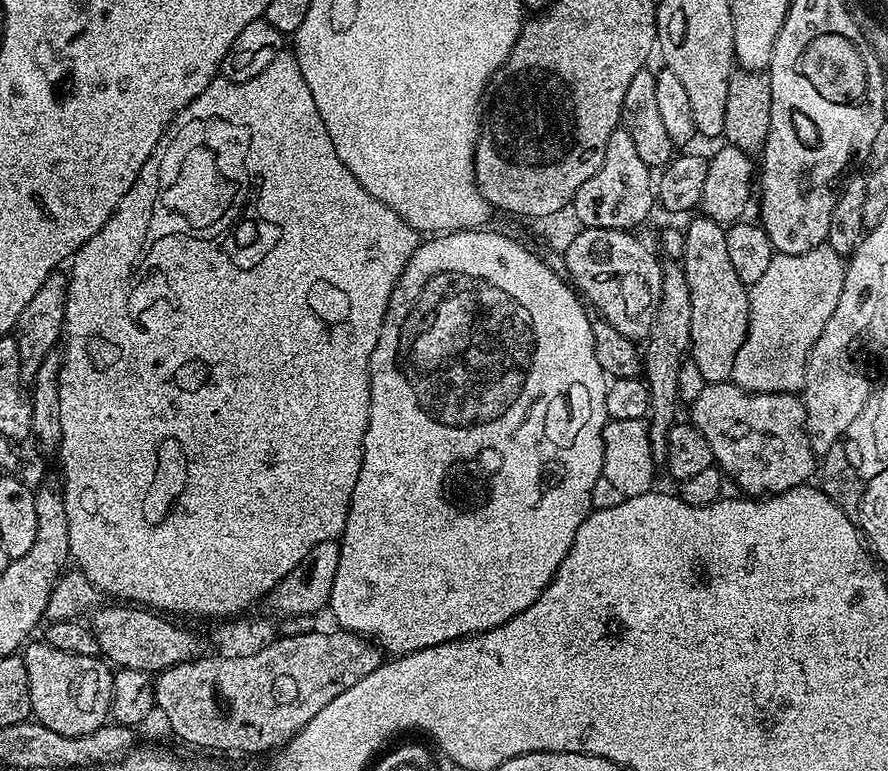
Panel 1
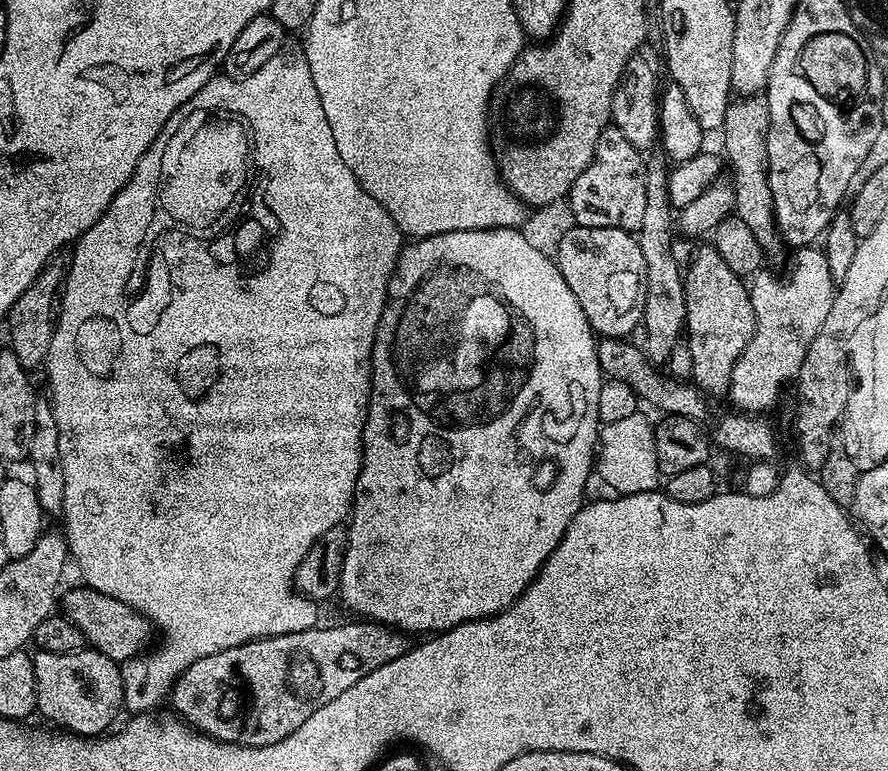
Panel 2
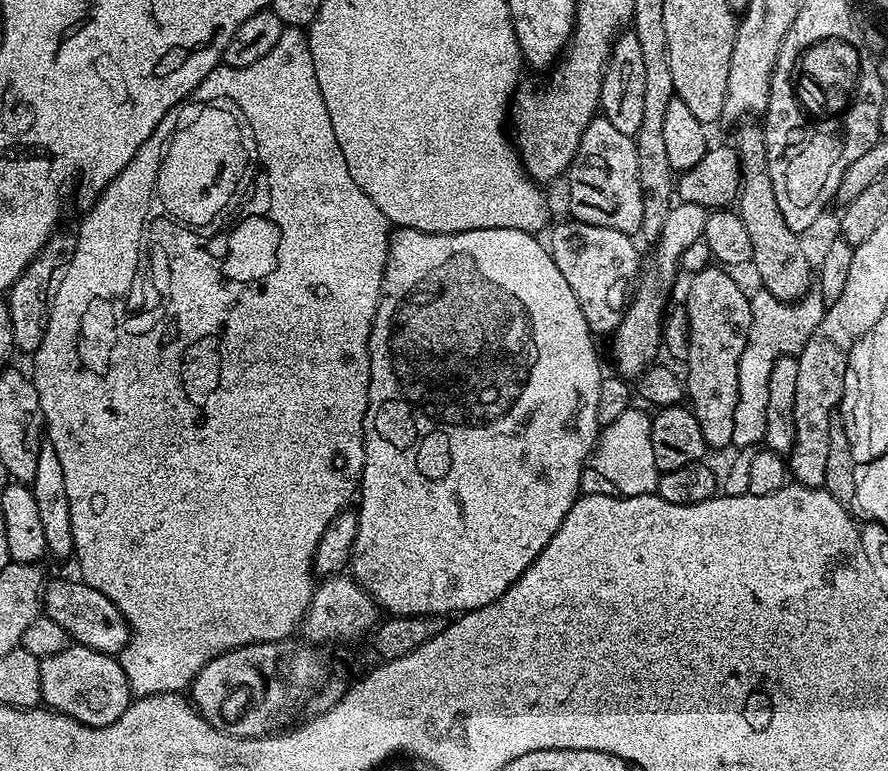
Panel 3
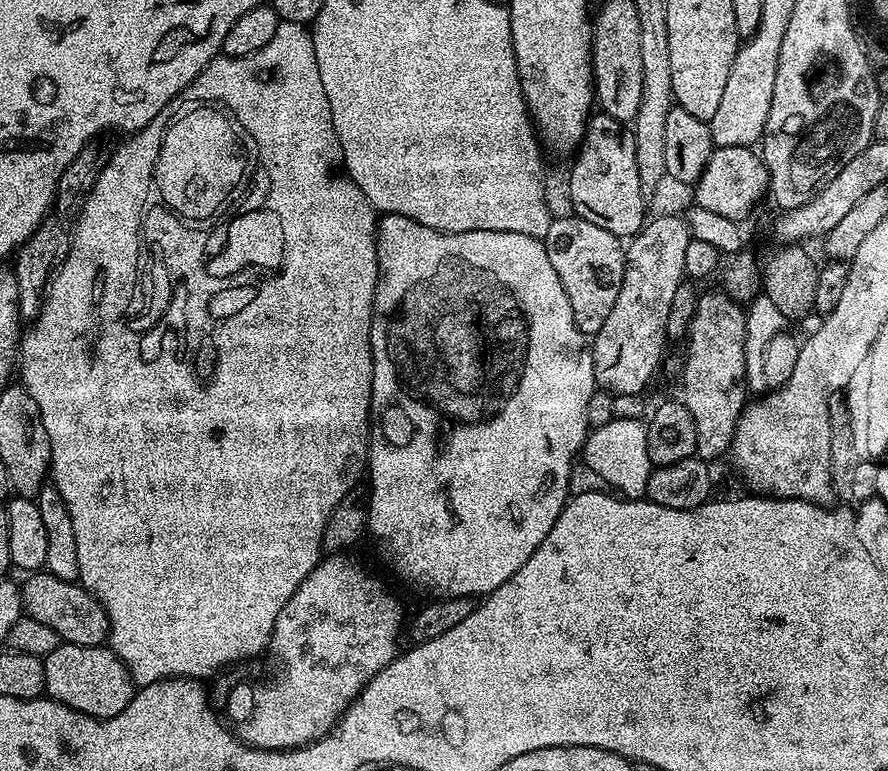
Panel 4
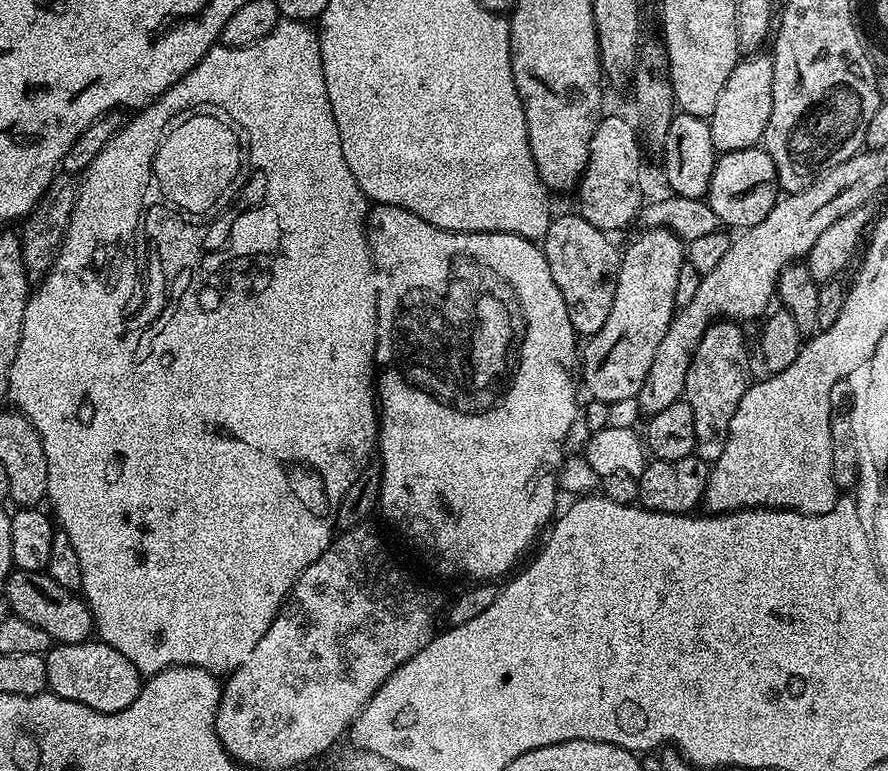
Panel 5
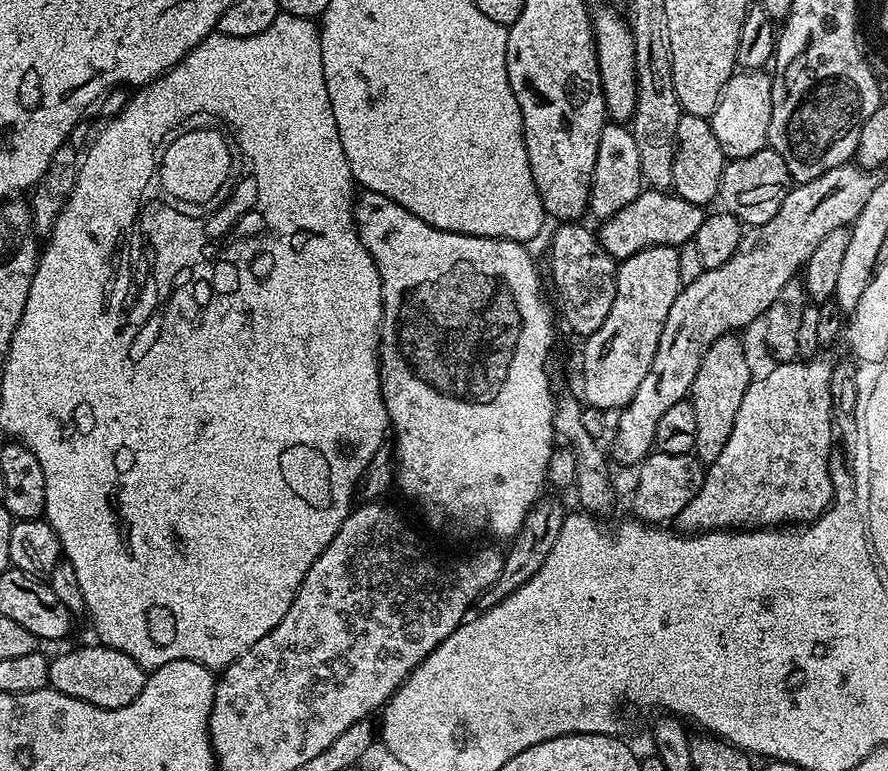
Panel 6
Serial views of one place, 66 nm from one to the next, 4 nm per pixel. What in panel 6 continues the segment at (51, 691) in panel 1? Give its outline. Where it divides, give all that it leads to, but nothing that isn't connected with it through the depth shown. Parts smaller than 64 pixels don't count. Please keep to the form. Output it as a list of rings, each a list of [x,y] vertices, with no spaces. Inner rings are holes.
[[[95,647],[76,648],[53,659],[48,665],[49,685],[70,698],[85,700],[99,708],[121,708],[134,702],[144,689],[145,669],[140,668],[130,654],[122,654],[122,650]]]

